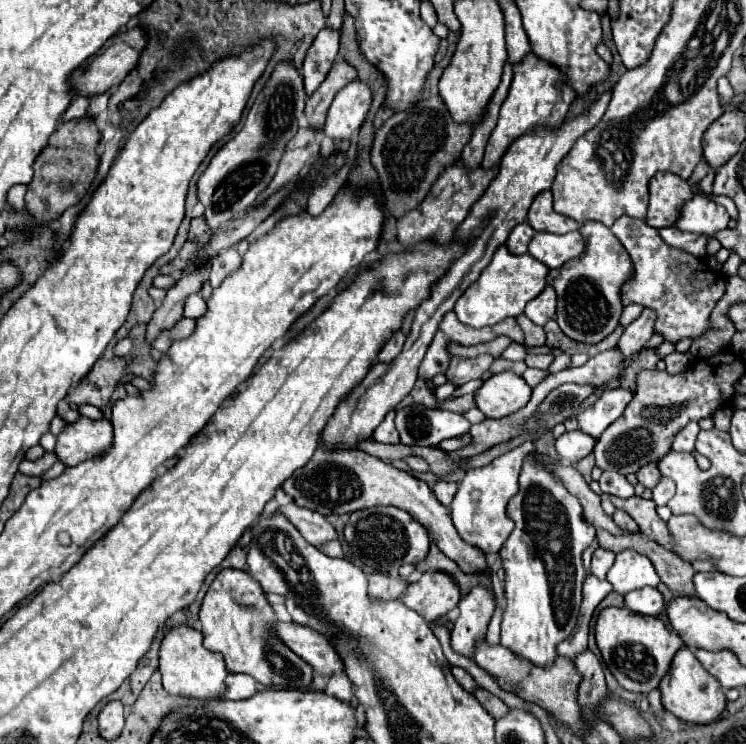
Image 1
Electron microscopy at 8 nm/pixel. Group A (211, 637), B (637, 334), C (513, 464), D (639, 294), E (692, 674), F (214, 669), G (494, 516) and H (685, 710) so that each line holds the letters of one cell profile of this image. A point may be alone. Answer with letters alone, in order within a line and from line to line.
A
B
C G
D
E H
F

